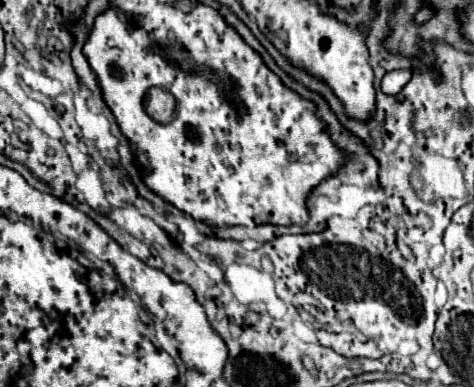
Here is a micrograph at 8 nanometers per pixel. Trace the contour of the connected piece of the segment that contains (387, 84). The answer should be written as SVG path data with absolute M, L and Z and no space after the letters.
M410 69L393 71L385 74L381 81L381 90L387 95L397 95L411 79Z

